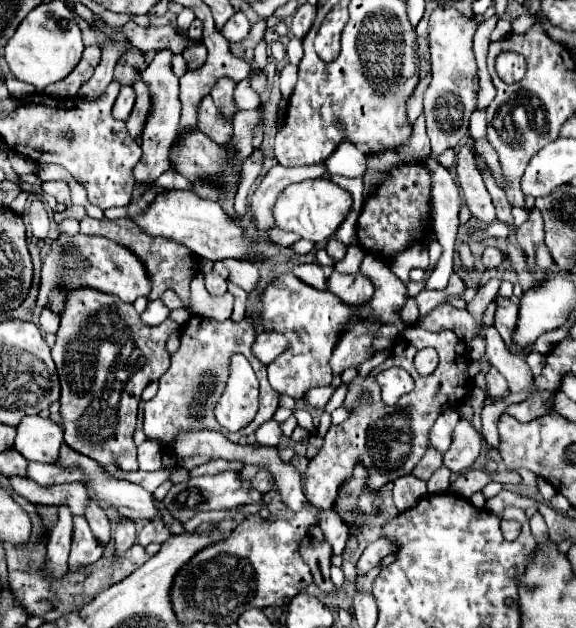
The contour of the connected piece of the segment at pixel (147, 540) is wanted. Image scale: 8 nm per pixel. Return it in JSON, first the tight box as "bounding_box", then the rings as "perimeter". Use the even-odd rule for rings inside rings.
{"bounding_box":[138,514,172,547],"perimeter":[[[158,514],[153,520],[148,521],[146,527],[138,533],[138,543],[142,547],[150,545],[150,543],[164,543],[164,539],[172,535],[172,531],[166,527],[161,514]]]}

